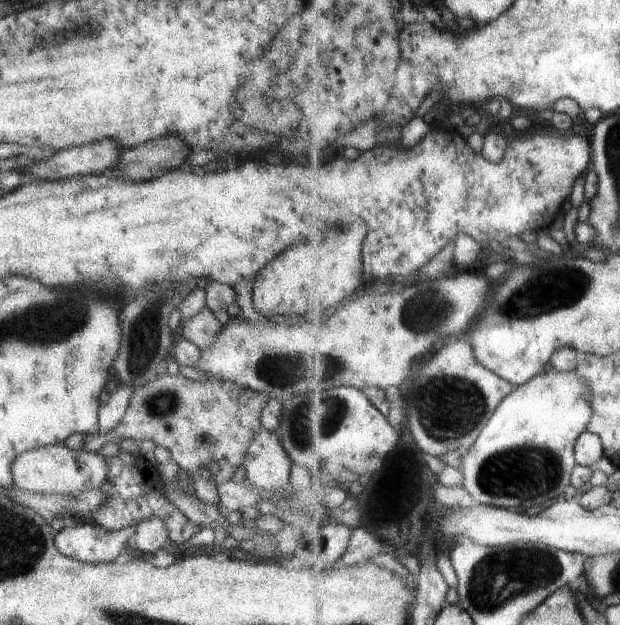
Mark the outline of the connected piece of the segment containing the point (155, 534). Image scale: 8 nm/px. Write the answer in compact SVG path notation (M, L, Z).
M158 517L138 521L135 524L135 531L137 533L134 535L131 544L139 549L141 553L155 553L161 547L164 548L171 542L167 525Z

